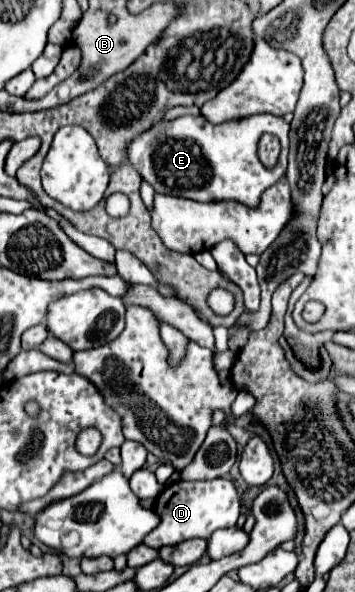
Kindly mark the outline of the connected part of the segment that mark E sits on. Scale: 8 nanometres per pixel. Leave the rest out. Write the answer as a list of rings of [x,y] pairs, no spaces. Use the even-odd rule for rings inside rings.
[[[259,114],[217,126],[203,116],[181,116],[173,122],[157,122],[137,136],[129,144],[127,156],[141,178],[145,178],[159,194],[199,202],[237,200],[249,208],[257,208],[263,190],[285,176],[289,152],[287,132],[289,124],[273,114]],[[265,132],[281,140],[281,156],[275,170],[267,170],[257,158],[257,142]]]

